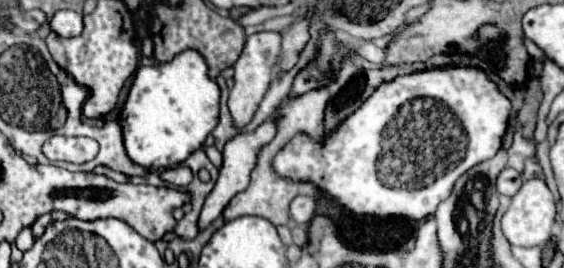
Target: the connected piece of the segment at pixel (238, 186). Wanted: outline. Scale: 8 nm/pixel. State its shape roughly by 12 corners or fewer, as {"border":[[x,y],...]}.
{"border":[[275,122],[239,134],[225,146],[223,168],[207,196],[199,228],[207,228],[243,192],[257,152],[275,136]]}

